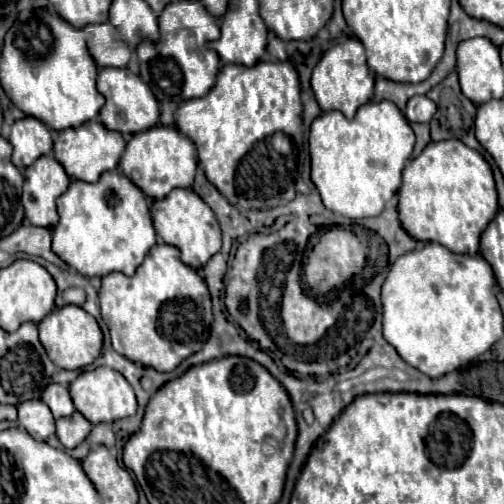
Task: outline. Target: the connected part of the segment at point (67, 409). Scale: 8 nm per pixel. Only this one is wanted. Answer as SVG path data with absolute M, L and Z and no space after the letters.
M58 383L48 385L48 389L44 389L44 393L42 393L42 401L50 407L54 419L68 417L74 413L74 403L70 399L68 387L64 387L64 385L58 385Z

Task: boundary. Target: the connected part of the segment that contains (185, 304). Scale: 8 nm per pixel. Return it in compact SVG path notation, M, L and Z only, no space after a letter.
M156 243L150 249L148 257L132 277L124 277L122 273L106 275L102 279L102 289L98 297L102 319L108 325L111 336L111 341L103 341L102 350L111 347L118 355L128 357L130 361L144 367L152 367L156 371L174 371L186 357L200 351L212 325L212 301L204 279L180 261L172 245L164 243Z

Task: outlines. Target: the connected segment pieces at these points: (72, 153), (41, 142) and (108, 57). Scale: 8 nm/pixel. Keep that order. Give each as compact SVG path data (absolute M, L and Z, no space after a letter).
M92 119L80 127L60 131L54 141L54 157L72 179L92 183L92 181L98 181L102 173L116 169L120 155L124 153L124 145L126 145L126 141L120 133L112 133L110 129L104 129L104 125L100 125L100 121Z
M24 117L12 125L12 133L8 139L14 147L12 153L12 163L24 171L30 167L36 159L42 155L52 153L52 135L50 129L34 119L34 117Z
M110 23L88 25L82 29L88 41L88 51L98 67L126 67L130 61L130 47L118 37Z

